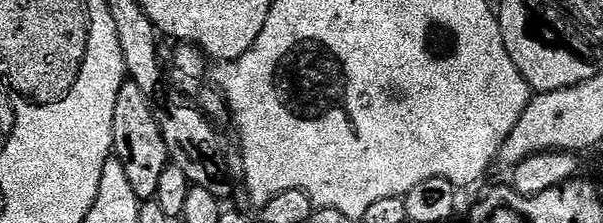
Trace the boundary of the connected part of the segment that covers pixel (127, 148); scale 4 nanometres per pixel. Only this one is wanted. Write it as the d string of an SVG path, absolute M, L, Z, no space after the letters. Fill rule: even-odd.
M130 79L123 82L117 95L117 103L113 107L113 135L115 144L113 155L125 167L125 175L139 196L140 202L154 198L157 183L161 183L161 171L169 164L165 139L161 135L161 127L157 127L157 119L153 119L153 111L149 111L149 103L145 103L145 95L137 88L137 83Z

